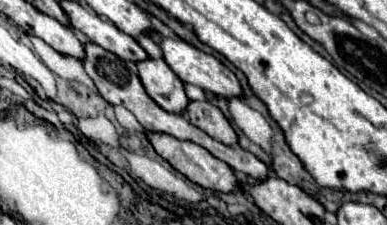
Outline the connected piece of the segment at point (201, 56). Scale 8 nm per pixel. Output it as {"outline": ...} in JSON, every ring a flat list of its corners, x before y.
{"outline":[[151,33,149,35,161,49,163,49,163,59,165,63,173,69,173,73,183,81,183,83,191,83,191,85,197,85,201,87,205,93,211,93,215,97,223,97,223,99,229,99,229,97,243,97,243,91,241,91,241,85,239,85,239,79,235,77,233,71,229,71,221,61,217,61,213,55,207,55,203,53,201,49,185,43,185,41,175,41,171,37,165,37,161,33]]}

